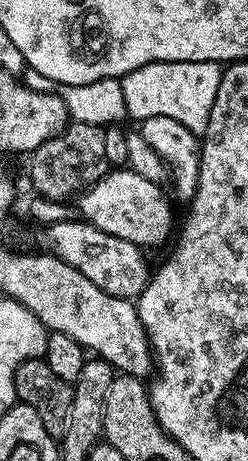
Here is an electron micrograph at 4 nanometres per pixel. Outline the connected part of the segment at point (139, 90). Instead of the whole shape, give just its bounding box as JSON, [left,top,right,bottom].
[123,62,224,136]

